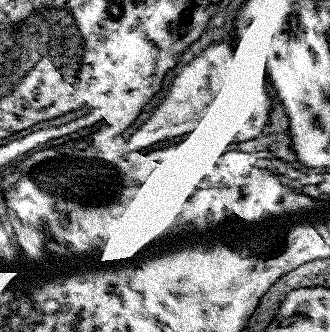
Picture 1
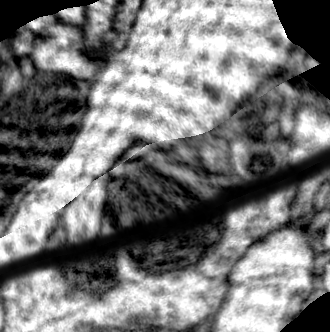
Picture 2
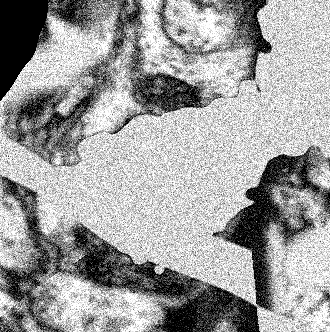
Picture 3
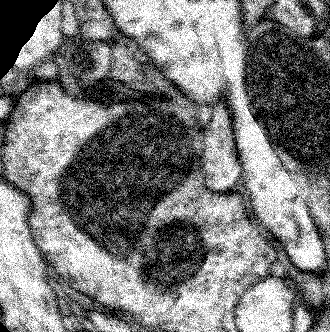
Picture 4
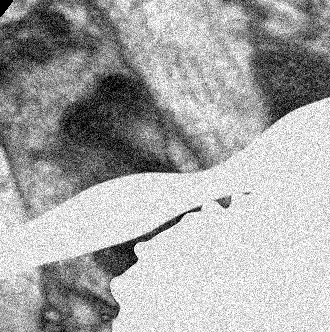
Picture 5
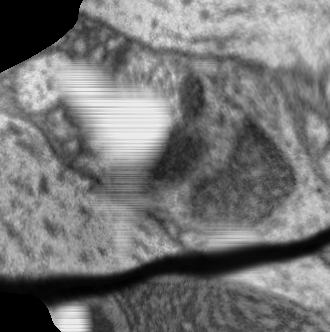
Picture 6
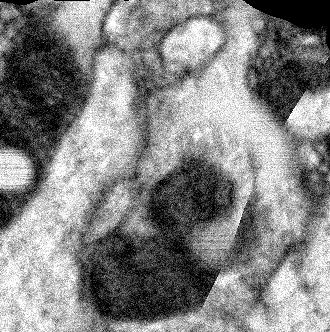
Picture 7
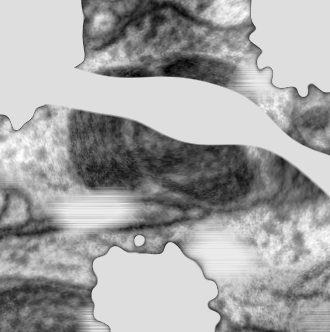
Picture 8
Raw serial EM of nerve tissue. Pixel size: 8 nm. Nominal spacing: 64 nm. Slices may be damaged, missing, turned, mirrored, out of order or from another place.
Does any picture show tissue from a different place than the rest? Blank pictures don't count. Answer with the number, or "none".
1

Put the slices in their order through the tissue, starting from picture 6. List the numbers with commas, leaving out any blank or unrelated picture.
6, 5, 8, 7, 2, 4, 3

